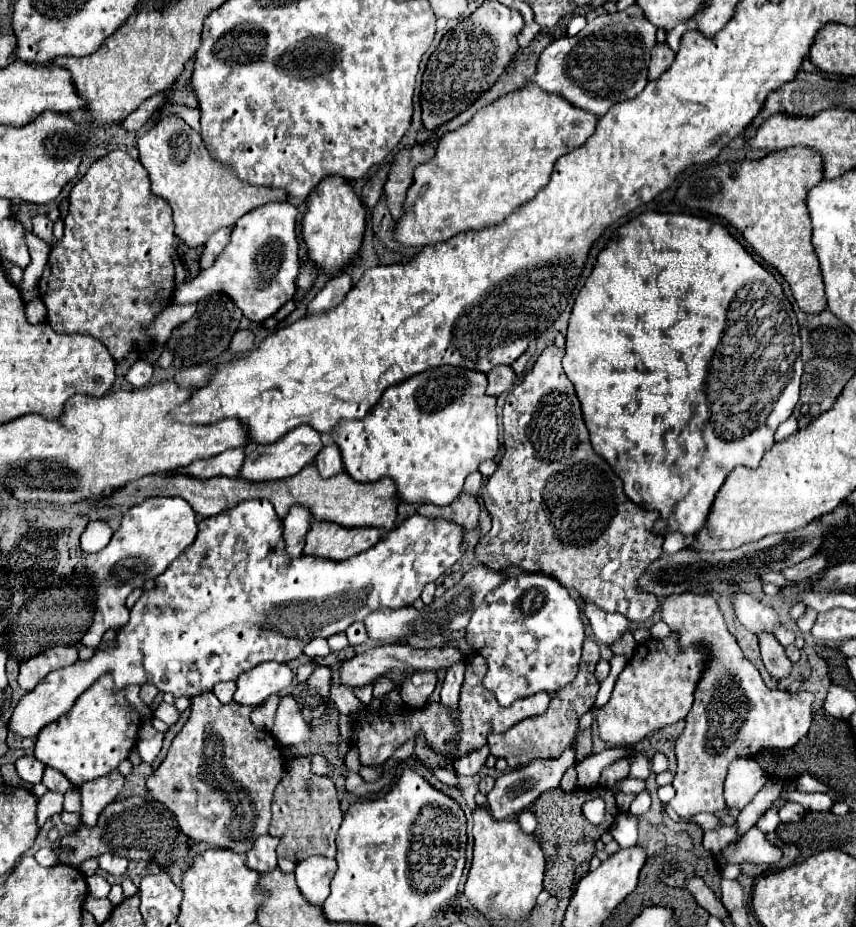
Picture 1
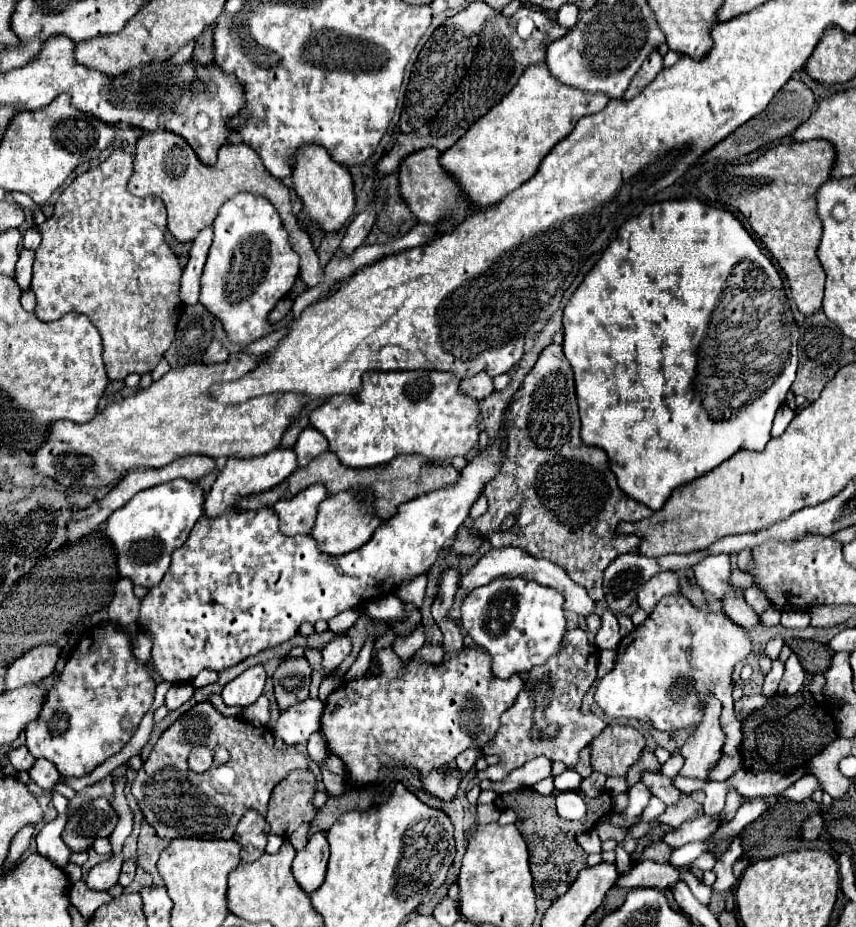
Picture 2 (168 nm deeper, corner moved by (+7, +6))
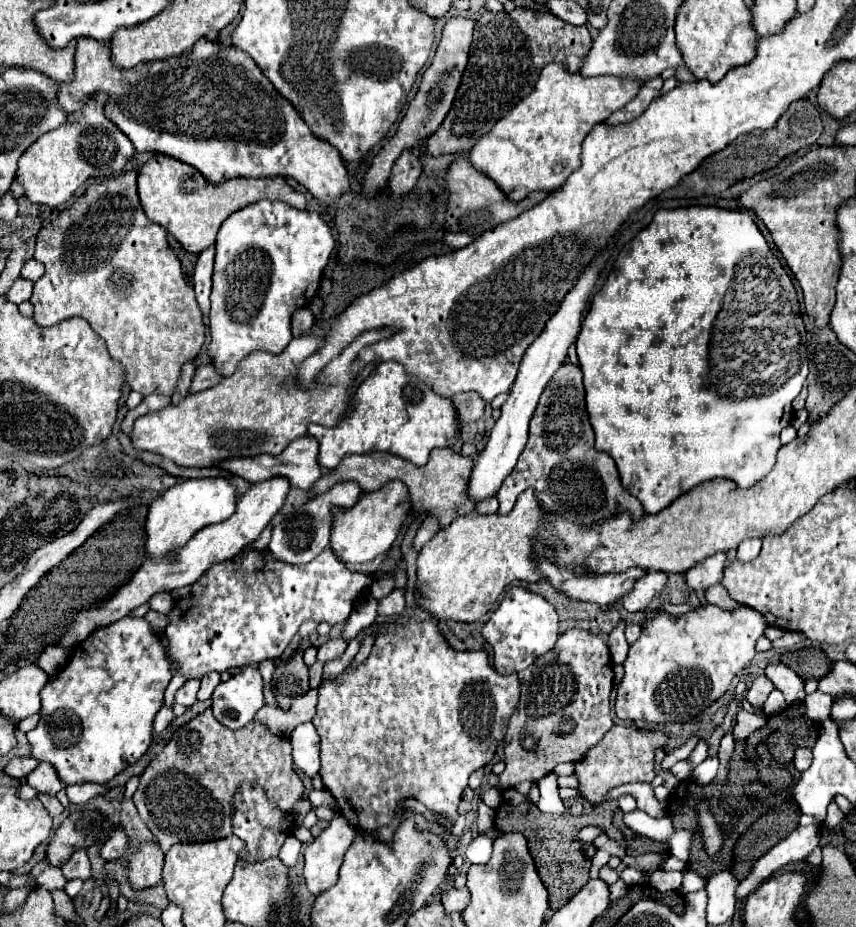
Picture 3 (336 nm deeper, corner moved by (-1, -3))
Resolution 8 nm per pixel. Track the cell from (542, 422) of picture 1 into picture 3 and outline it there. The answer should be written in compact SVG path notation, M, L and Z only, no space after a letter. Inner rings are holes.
M569 362L553 374L541 394L537 410L531 418L529 442L519 456L517 466L497 492L499 512L507 514L515 506L519 494L529 486L535 488L535 496L541 504L545 504L545 508L549 508L551 514L573 514L575 520L583 524L591 524L619 512L629 512L633 520L639 520L645 514L641 502L621 486L619 472L611 456L595 450L593 430L585 410L583 372L579 366Z

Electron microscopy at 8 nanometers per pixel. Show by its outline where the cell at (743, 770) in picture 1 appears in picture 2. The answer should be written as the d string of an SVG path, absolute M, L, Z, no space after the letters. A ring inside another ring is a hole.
M667 595L655 607L655 611L647 617L647 621L635 627L627 637L621 639L617 647L615 667L601 679L595 703L603 709L605 717L609 719L637 719L641 723L651 723L655 729L661 731L675 731L681 727L695 725L699 719L699 701L703 699L705 691L713 689L717 699L723 701L723 723L725 723L725 747L723 753L729 757L737 757L741 751L741 721L733 713L733 697L731 697L731 673L735 663L743 661L751 651L751 641L747 633L727 619L723 613L711 613L697 609L685 599L683 595Z

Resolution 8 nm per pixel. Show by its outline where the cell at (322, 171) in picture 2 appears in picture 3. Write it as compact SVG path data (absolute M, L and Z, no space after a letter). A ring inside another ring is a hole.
M79 38L75 52L75 80L61 84L57 94L59 106L67 112L75 112L89 96L95 96L97 92L109 92L109 102L105 108L107 118L127 134L135 150L169 154L197 168L207 182L219 184L237 176L265 178L287 174L321 202L333 202L349 190L347 170L337 148L317 140L305 120L301 120L299 112L289 106L285 98L281 98L253 58L235 46L223 46L201 38L193 44L193 50L181 56L137 64L137 68L117 68L109 56L107 42Z

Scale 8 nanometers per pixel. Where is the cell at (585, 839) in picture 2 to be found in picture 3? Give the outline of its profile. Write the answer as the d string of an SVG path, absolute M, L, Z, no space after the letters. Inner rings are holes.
M597 850L595 858L593 858L593 866L591 866L591 878L597 878L599 876L599 870L609 862L611 854L605 850Z

